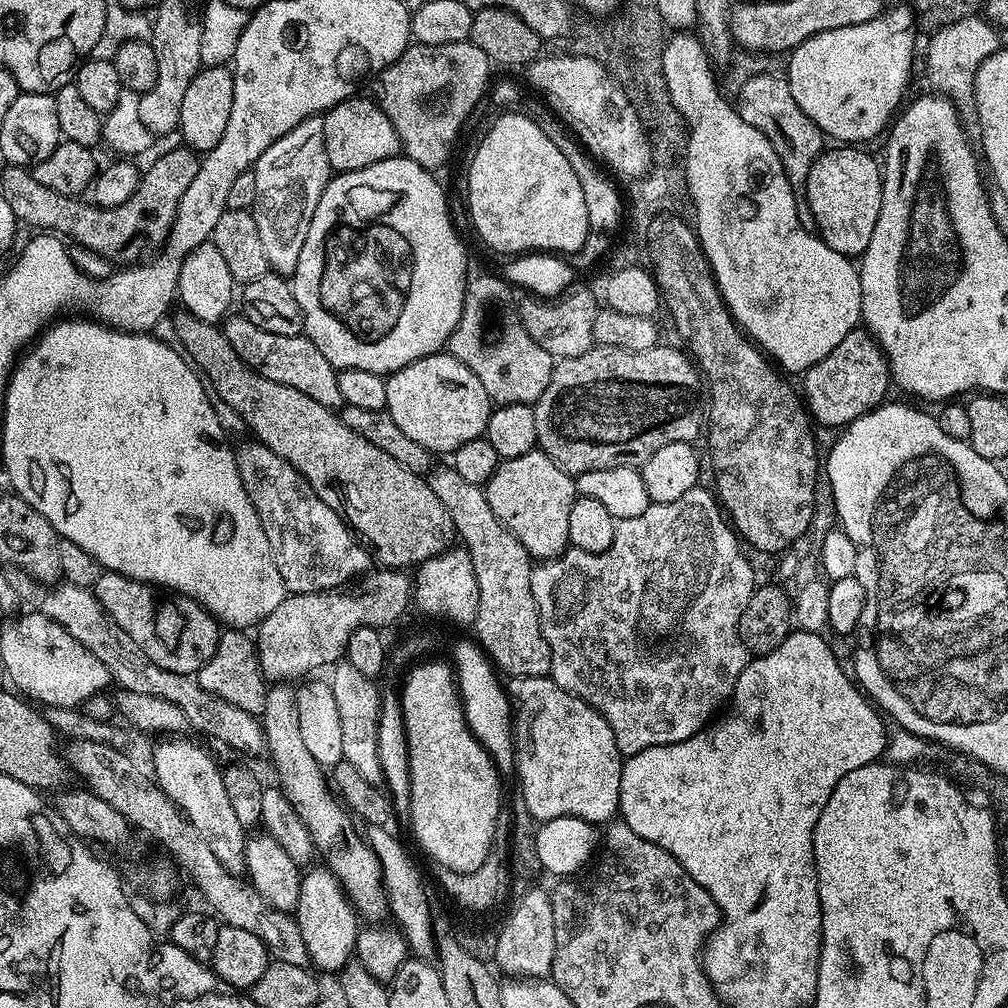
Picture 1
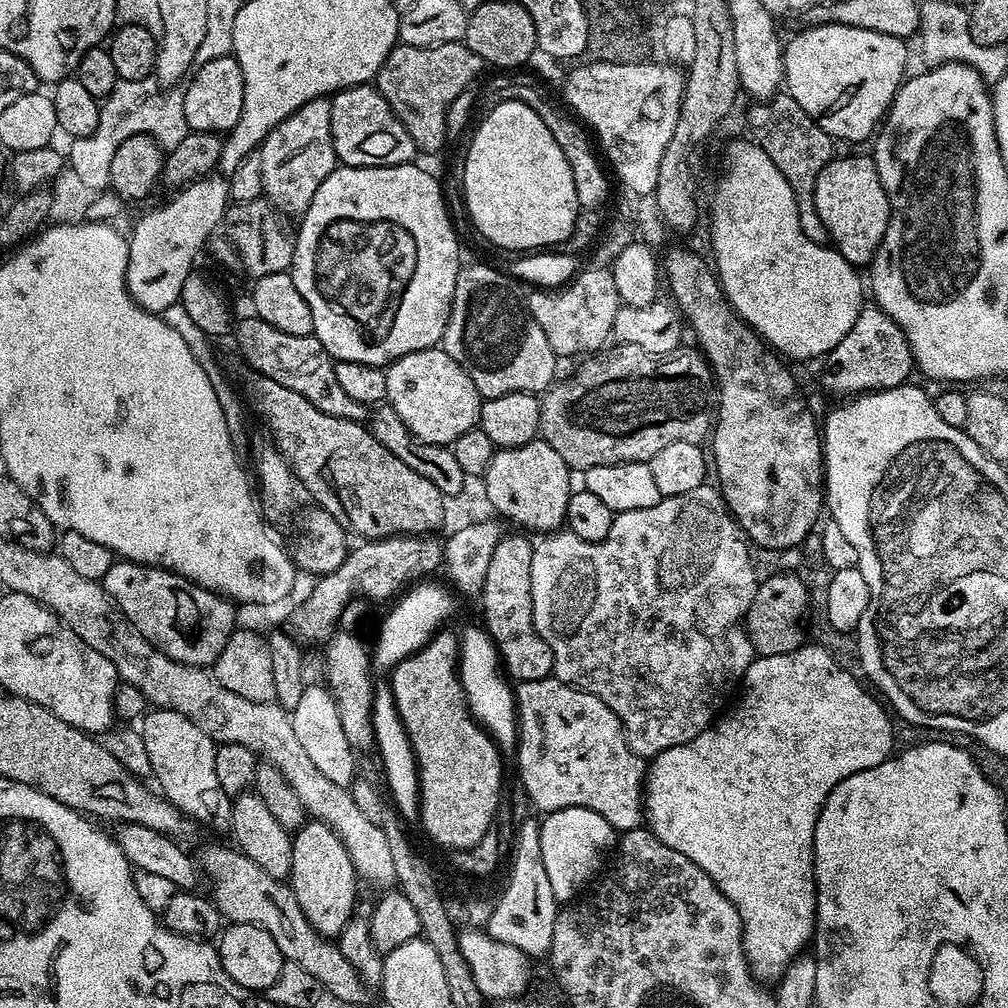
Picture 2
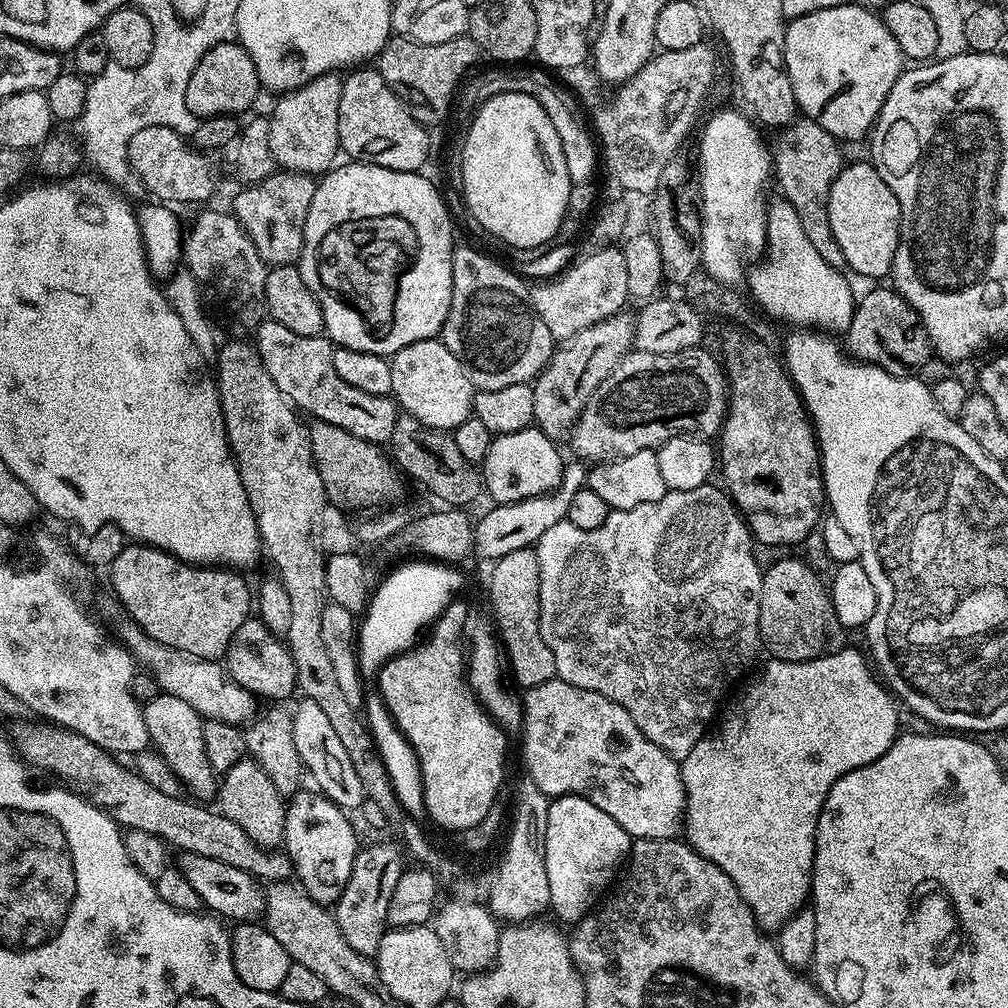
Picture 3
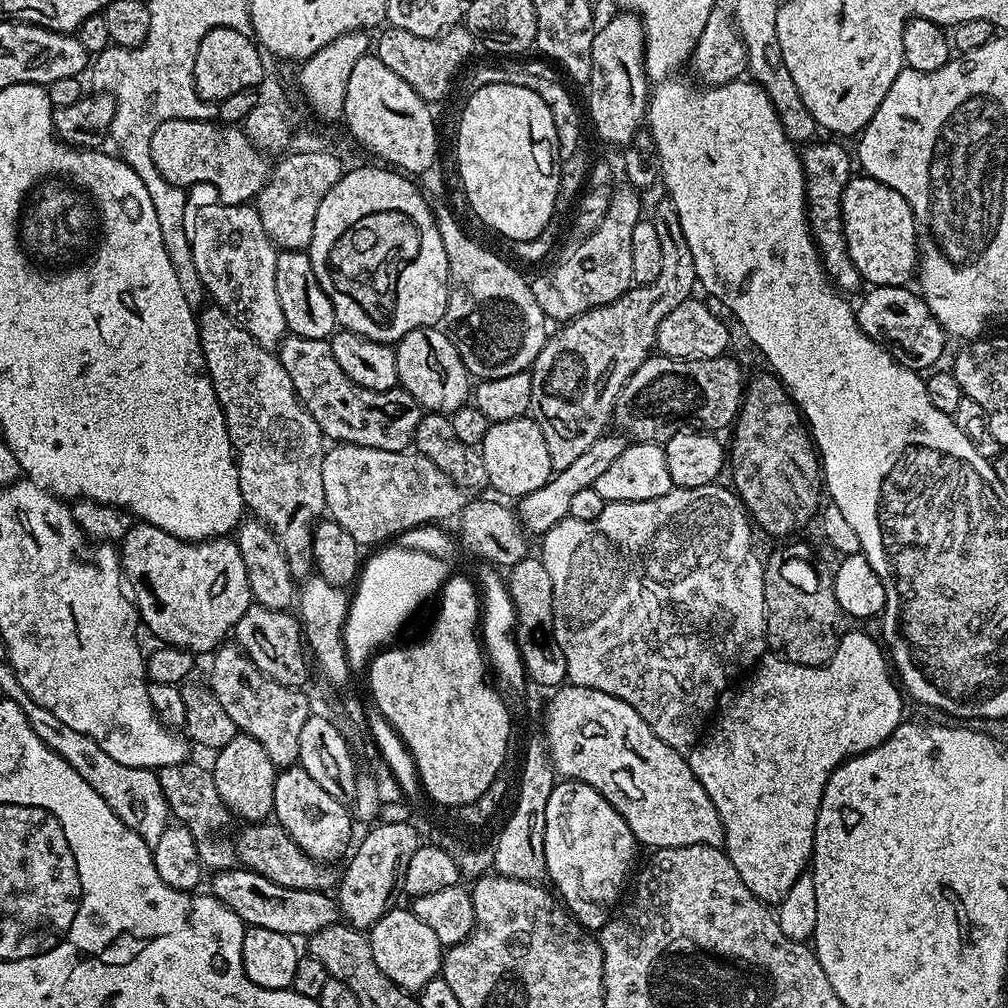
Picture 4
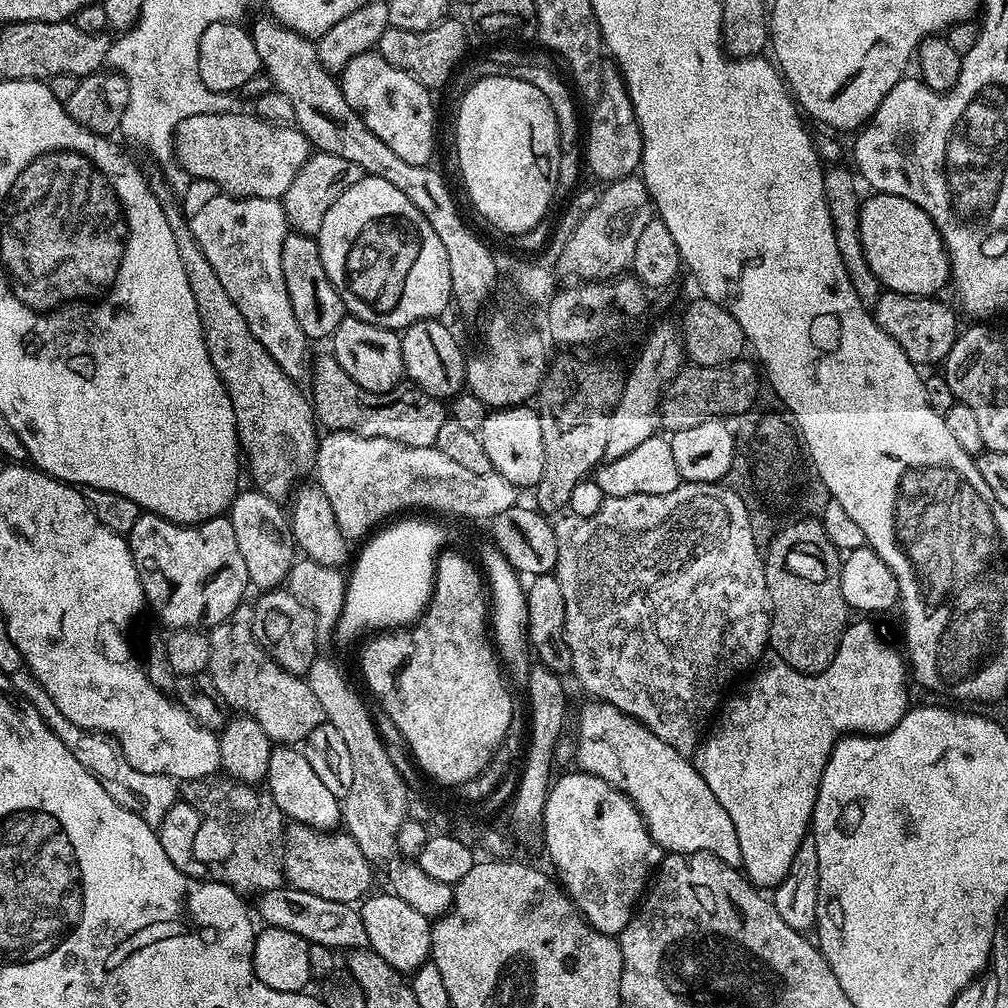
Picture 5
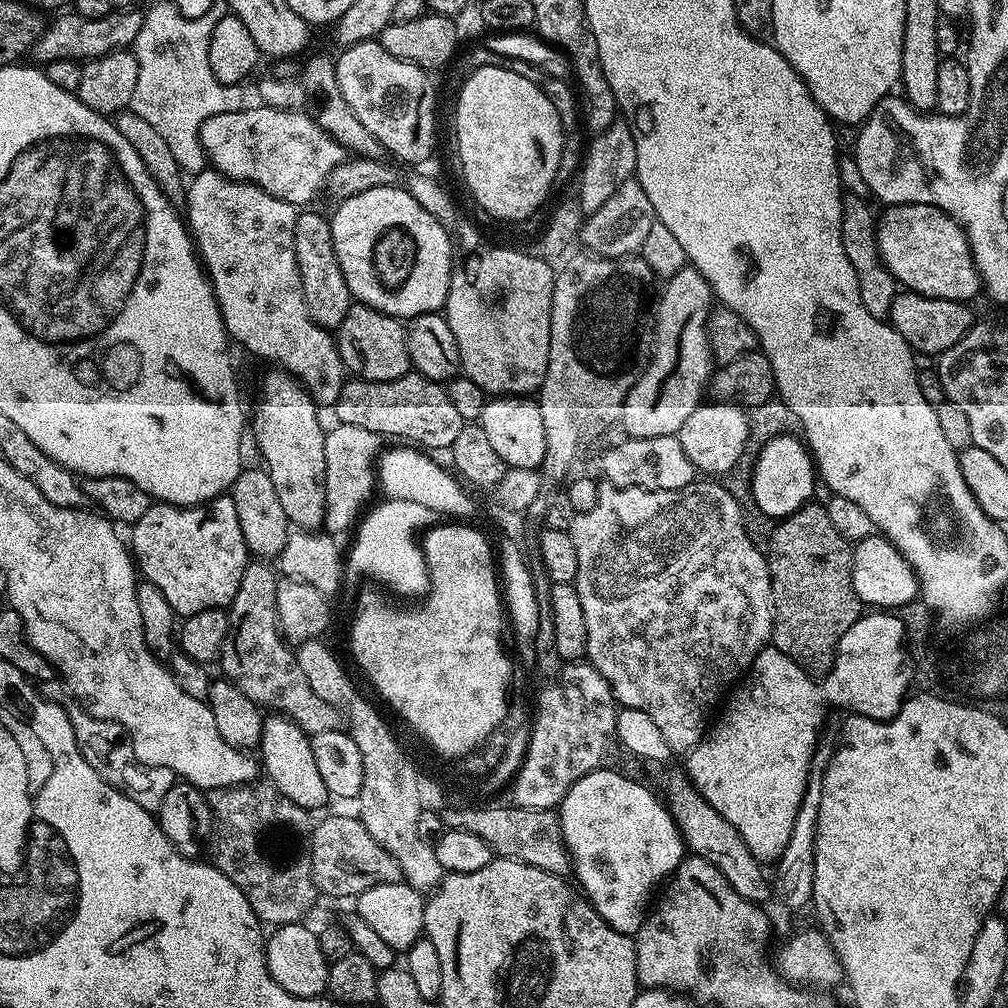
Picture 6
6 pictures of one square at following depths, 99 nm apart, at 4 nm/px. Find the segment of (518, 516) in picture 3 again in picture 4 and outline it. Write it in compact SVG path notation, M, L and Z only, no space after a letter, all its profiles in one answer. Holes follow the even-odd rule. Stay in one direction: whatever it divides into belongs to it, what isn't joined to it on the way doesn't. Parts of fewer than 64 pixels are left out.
M605 434L598 437L594 442L594 446L589 446L583 452L582 458L577 458L571 466L566 466L566 470L555 473L552 479L547 480L538 490L519 497L518 515L520 523L524 525L529 533L546 533L555 524L569 517L570 501L574 498L574 494L578 494L578 490L586 490L595 486L598 477L613 464L614 458L618 458L618 454L622 454L622 450L626 447L625 437L620 434L615 435Z

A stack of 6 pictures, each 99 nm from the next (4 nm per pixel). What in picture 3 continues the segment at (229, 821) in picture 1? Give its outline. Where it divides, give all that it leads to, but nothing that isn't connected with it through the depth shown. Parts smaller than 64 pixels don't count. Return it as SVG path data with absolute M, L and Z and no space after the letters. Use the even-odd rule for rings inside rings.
M159 692L149 701L143 703L143 722L151 745L160 753L180 779L181 785L193 792L195 799L208 802L218 792L218 776L212 771L212 764L206 758L203 717L197 714L192 706L187 705L182 698Z

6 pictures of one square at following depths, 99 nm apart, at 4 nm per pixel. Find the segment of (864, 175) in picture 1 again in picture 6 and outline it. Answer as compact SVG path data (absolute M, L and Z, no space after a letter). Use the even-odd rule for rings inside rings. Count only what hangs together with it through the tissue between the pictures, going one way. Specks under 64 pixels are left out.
M894 204L883 210L884 216L882 212L876 225L878 250L882 262L890 270L890 274L894 274L897 285L909 292L936 299L972 302L979 292L981 295L982 281L972 257L972 248L968 245L968 234L954 217L938 210L938 206L929 204Z

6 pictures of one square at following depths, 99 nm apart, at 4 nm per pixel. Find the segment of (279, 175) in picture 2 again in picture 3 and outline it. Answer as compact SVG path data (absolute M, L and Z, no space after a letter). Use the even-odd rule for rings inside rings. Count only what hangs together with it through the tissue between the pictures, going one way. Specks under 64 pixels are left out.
M327 72L277 99L280 101L272 108L268 129L270 150L281 169L323 174L337 163L336 152L338 156L341 151L338 138L338 102L342 98L343 85L343 79L337 73Z

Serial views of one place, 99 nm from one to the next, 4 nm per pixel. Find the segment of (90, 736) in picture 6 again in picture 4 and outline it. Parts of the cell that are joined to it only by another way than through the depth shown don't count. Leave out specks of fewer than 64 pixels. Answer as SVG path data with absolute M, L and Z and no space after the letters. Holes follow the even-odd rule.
M33 700L23 710L34 734L38 734L38 738L42 738L42 742L63 760L70 762L70 766L74 766L74 770L78 770L78 774L82 774L82 778L86 778L86 782L104 796L114 814L118 814L126 826L135 830L149 846L162 838L162 830L166 830L170 823L170 809L162 792L160 777L153 769L122 766L122 762L114 762L114 758L110 758L110 754L106 754L94 738L78 734L78 730L66 726L66 722L54 718L50 710L38 706Z

